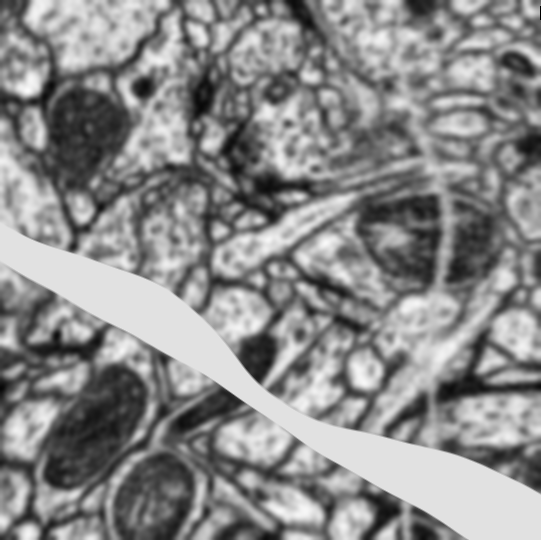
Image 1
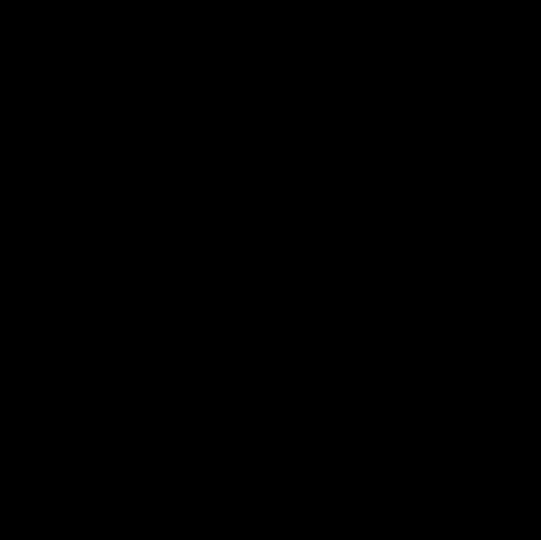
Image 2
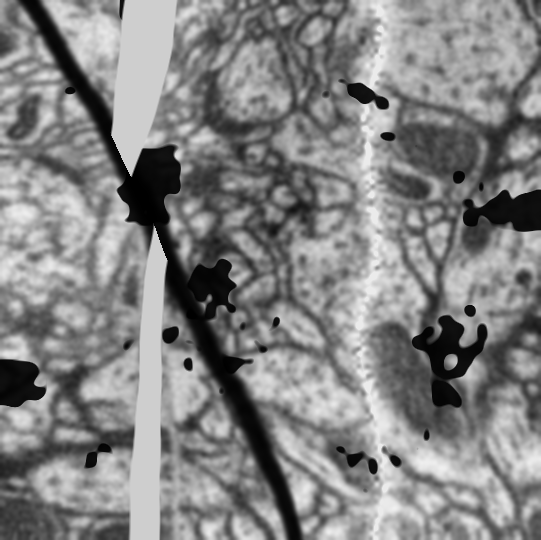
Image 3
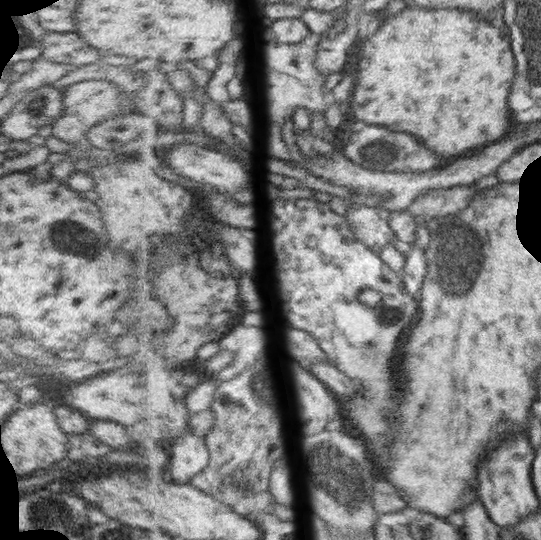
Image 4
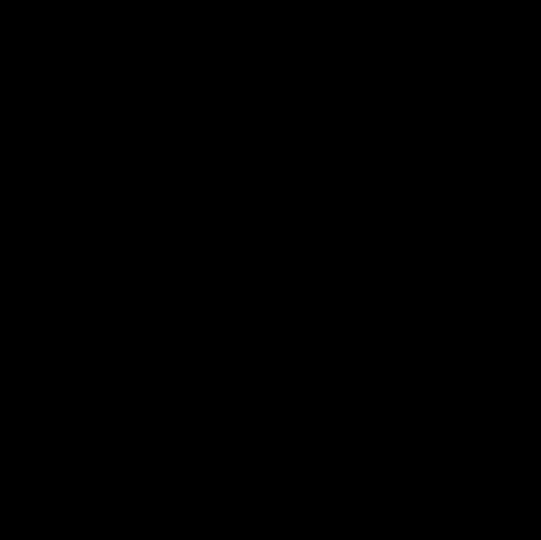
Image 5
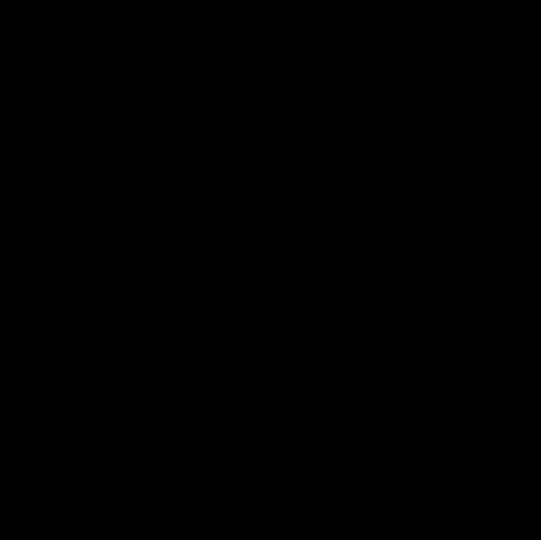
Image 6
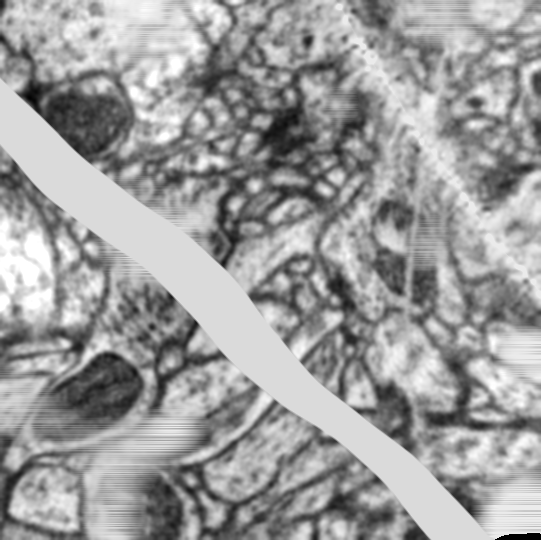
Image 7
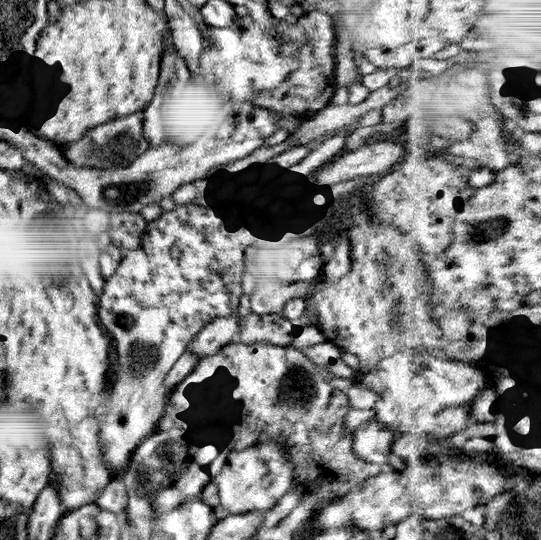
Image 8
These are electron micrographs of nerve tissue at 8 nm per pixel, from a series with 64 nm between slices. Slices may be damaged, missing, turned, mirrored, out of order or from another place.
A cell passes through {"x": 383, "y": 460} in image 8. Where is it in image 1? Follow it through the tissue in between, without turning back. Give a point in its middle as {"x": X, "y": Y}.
{"x": 363, "y": 373}

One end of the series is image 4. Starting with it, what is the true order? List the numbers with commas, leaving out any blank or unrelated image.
4, 8, 3, 7, 1

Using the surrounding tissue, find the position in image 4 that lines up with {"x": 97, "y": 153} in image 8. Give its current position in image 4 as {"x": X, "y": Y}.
{"x": 412, "y": 159}

